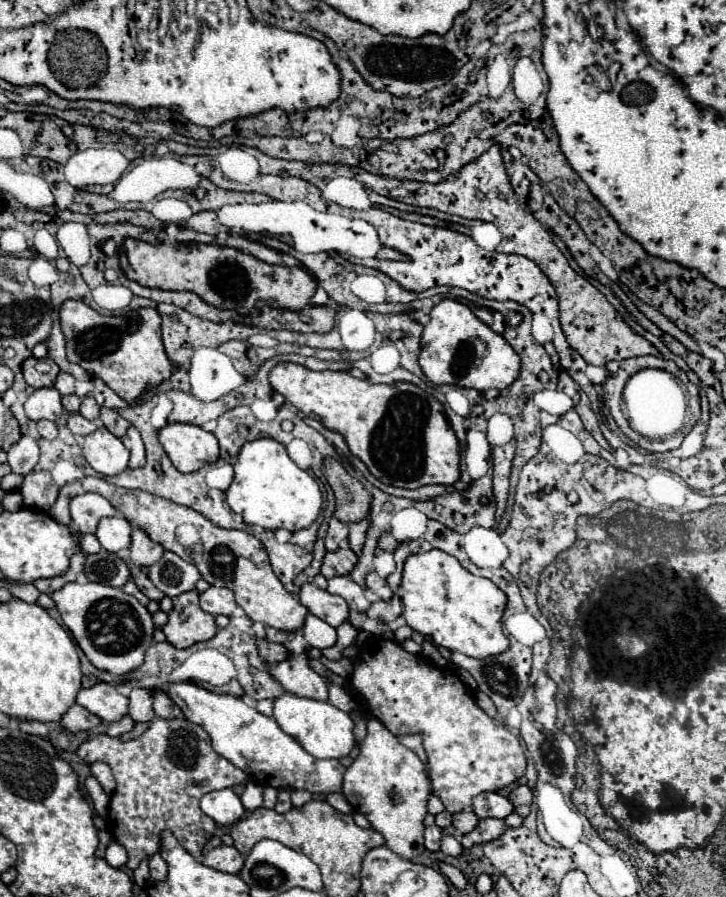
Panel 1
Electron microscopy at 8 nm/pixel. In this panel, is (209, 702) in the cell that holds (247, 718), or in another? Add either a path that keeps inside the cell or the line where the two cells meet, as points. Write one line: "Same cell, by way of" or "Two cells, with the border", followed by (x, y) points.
Same cell, by way of (228, 710)

